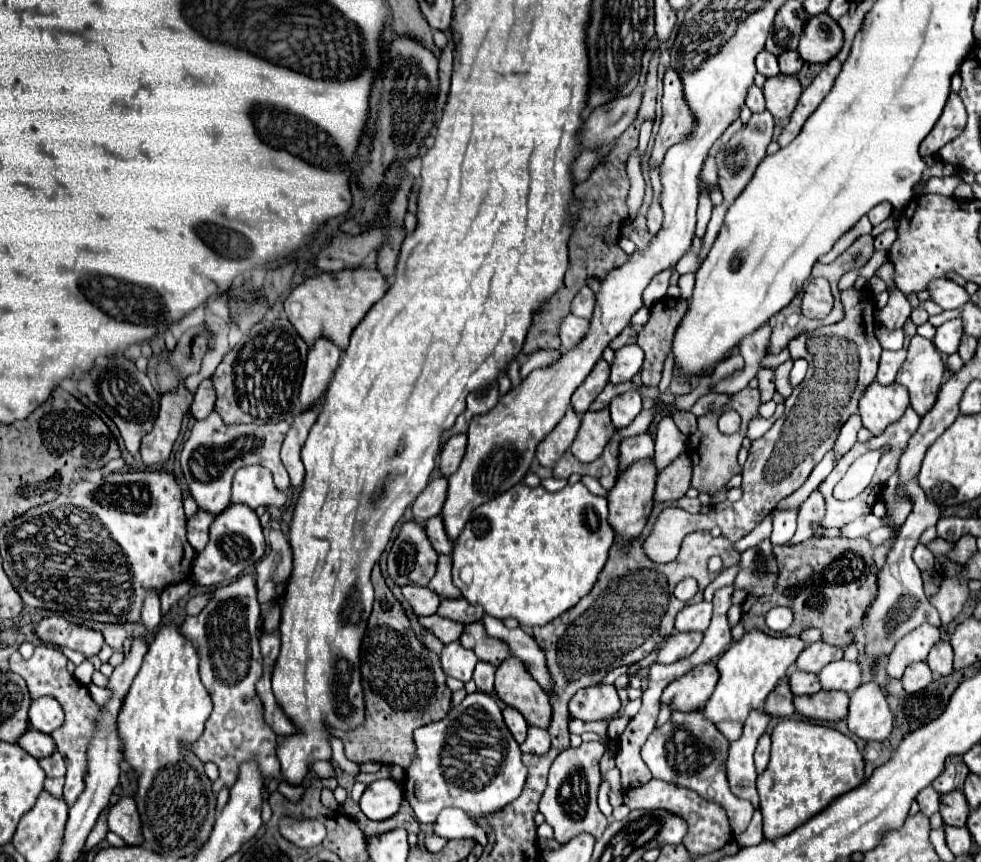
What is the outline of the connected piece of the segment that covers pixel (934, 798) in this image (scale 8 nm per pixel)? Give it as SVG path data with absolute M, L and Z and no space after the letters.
M926 787L926 789L922 789L922 793L918 793L916 801L920 805L920 811L926 817L932 817L938 811L938 807L940 807L940 793L934 791L932 787Z

